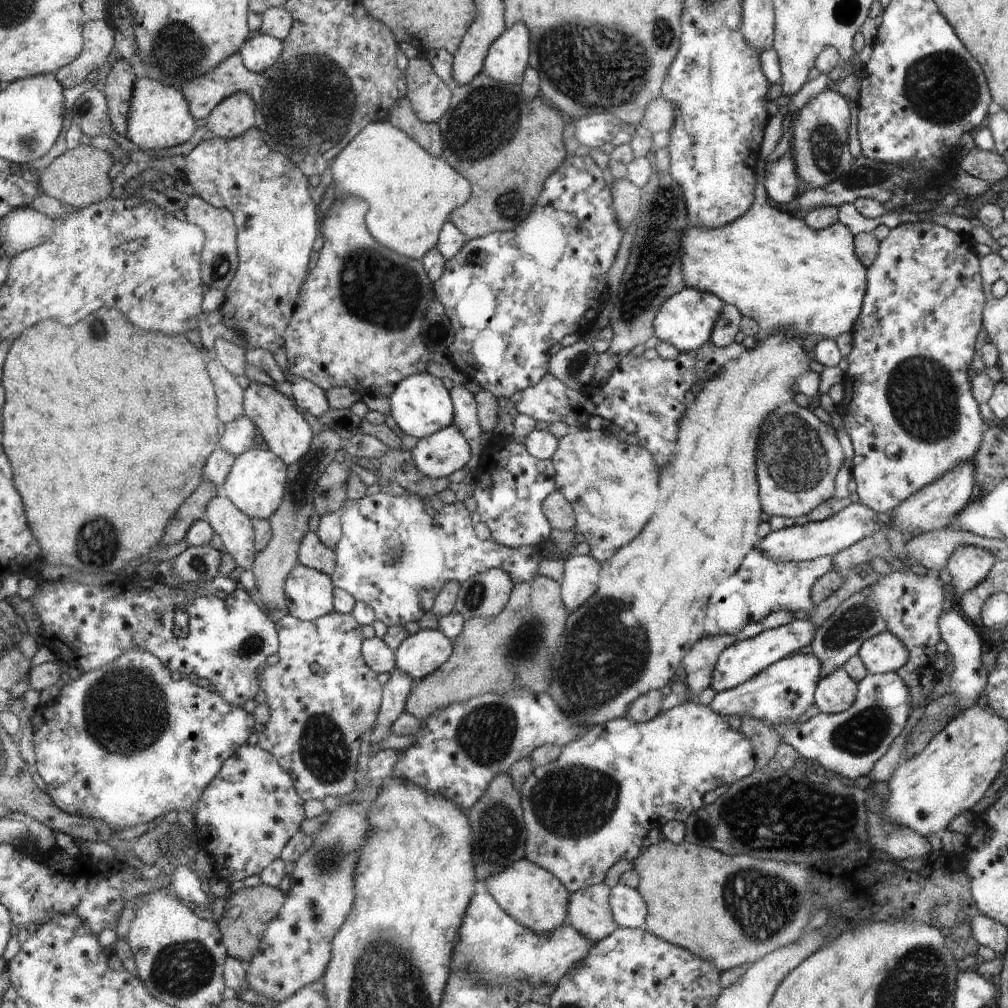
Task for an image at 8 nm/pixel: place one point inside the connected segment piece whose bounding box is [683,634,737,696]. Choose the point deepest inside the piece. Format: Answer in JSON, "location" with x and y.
{"location":[699,664]}

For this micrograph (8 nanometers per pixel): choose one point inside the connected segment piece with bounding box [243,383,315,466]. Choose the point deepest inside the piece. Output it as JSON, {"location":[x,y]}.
{"location":[288,436]}

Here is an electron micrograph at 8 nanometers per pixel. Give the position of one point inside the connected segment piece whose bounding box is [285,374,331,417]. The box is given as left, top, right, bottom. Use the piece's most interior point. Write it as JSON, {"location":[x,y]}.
{"location":[310,397]}

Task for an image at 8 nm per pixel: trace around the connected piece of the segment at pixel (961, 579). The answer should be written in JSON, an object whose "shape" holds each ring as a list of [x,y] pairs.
{"shape":[[[958,546],[948,560],[947,569],[951,584],[958,596],[964,596],[980,584],[994,563],[994,554],[978,546]]]}

